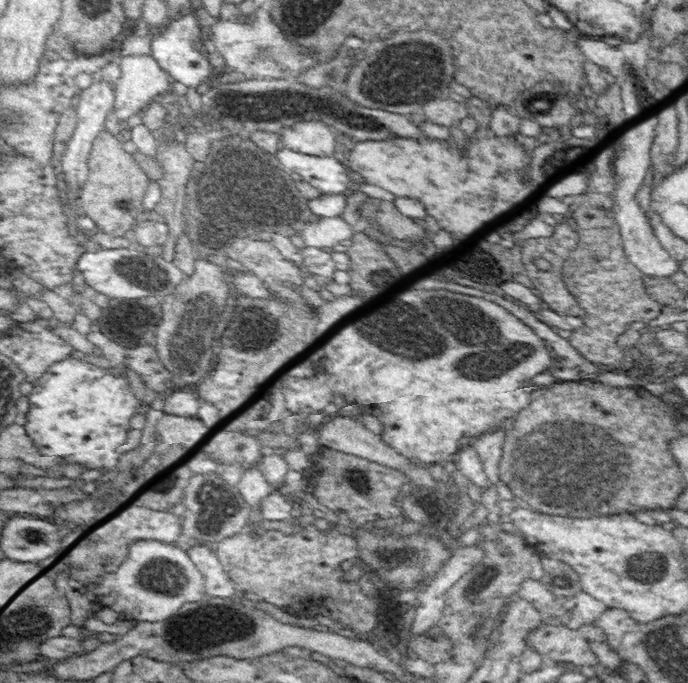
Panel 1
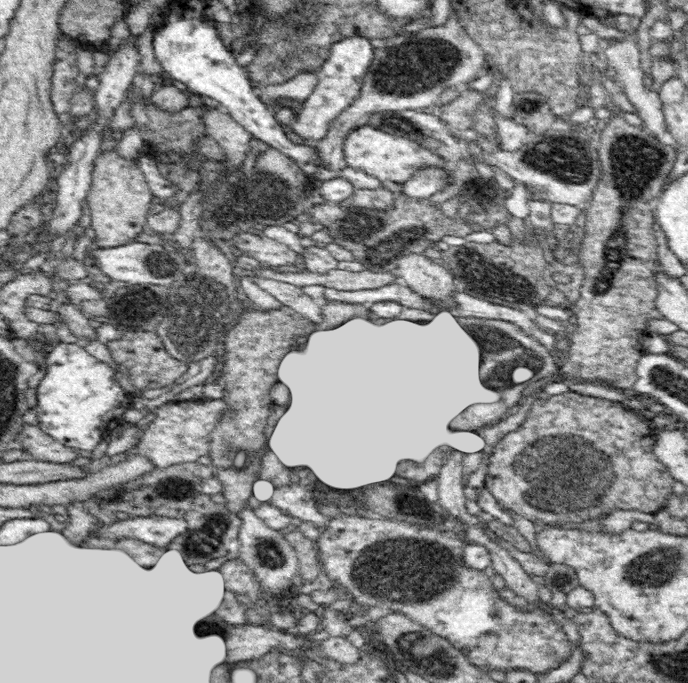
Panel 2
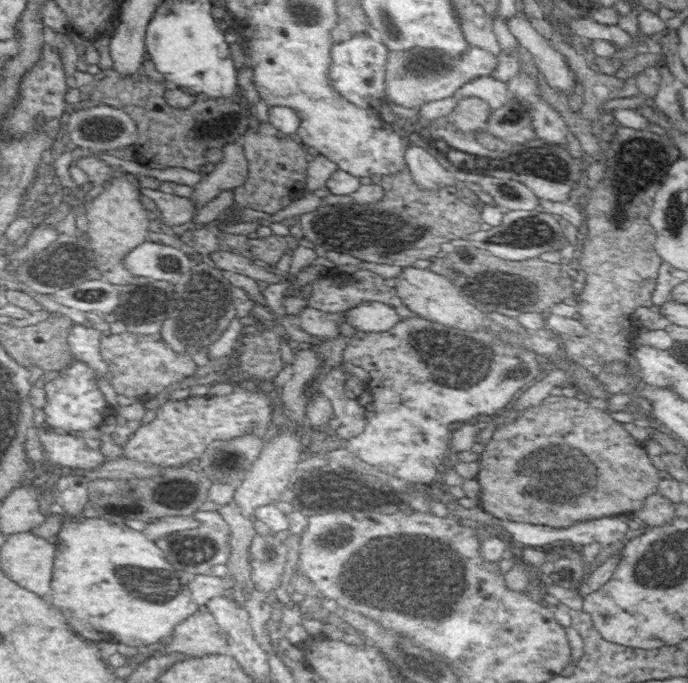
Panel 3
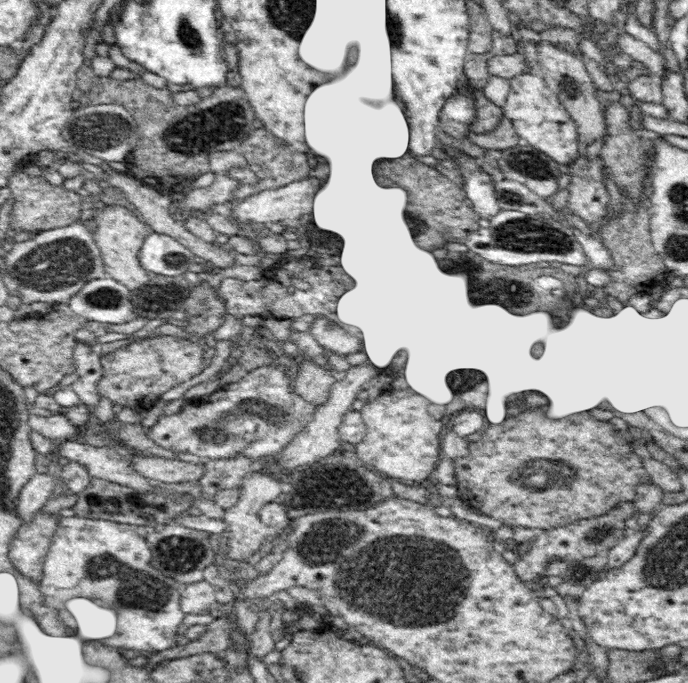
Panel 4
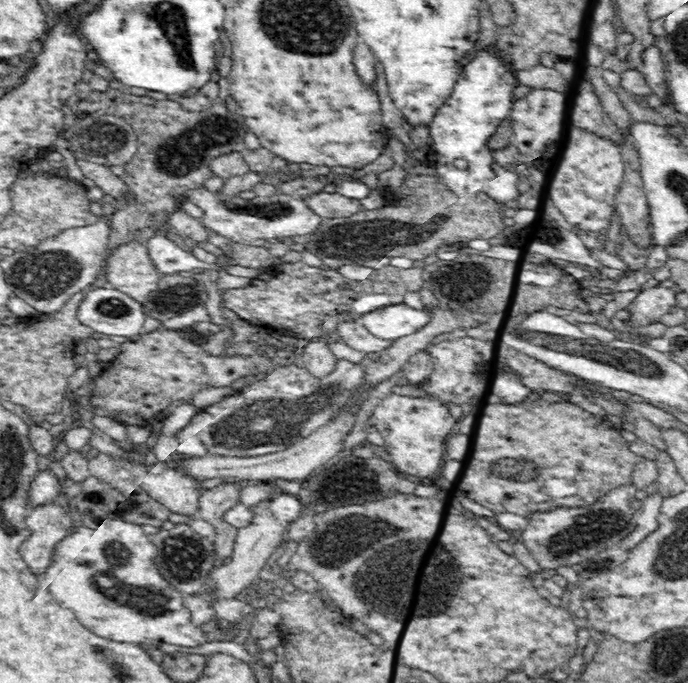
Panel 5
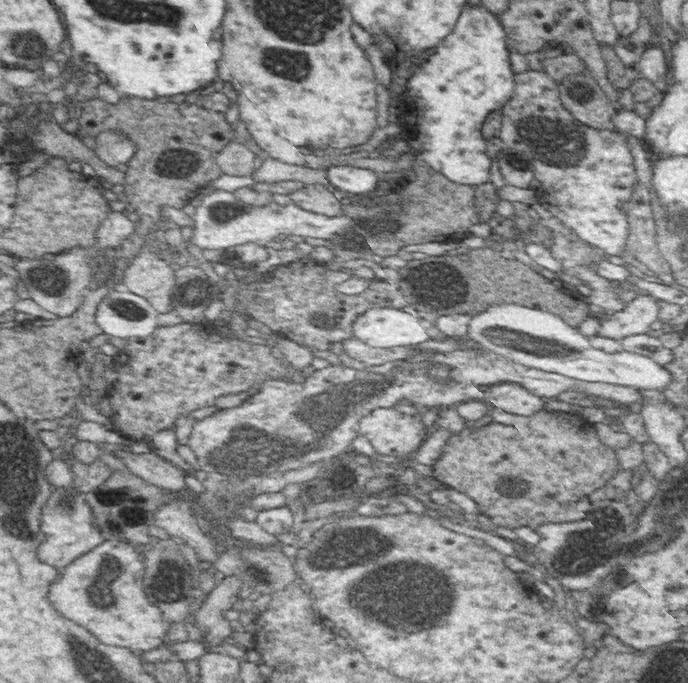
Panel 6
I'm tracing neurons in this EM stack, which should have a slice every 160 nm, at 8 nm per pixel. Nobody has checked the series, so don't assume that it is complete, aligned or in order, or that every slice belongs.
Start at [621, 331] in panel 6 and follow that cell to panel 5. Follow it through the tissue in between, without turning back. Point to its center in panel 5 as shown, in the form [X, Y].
[647, 308]

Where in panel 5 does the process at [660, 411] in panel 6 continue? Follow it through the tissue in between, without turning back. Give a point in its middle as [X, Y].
[680, 448]

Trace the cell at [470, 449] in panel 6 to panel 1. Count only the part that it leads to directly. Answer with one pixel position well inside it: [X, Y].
[585, 449]

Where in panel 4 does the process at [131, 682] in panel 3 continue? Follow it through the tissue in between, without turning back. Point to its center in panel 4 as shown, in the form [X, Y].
[429, 587]

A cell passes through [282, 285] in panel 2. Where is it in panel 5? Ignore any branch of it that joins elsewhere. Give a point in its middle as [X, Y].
[356, 336]

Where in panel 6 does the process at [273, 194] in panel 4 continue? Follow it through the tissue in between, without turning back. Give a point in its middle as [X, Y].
[221, 221]

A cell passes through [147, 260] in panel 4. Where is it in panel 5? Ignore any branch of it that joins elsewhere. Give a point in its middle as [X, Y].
[169, 258]

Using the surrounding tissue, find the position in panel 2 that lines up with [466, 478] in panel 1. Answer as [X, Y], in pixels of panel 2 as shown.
[462, 485]

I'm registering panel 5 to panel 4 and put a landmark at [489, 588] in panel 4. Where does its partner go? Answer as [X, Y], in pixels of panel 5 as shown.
[487, 580]

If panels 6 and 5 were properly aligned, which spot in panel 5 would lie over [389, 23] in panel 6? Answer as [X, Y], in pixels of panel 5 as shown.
[397, 39]

